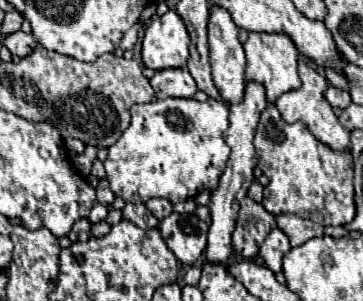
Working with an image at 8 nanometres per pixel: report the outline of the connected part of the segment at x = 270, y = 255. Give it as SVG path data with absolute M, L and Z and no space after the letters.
M275 228L275 230L271 230L269 236L265 238L259 256L265 260L267 268L271 268L271 270L277 274L277 272L281 272L281 260L283 260L283 254L289 252L289 250L291 250L289 238L285 236L283 230Z

